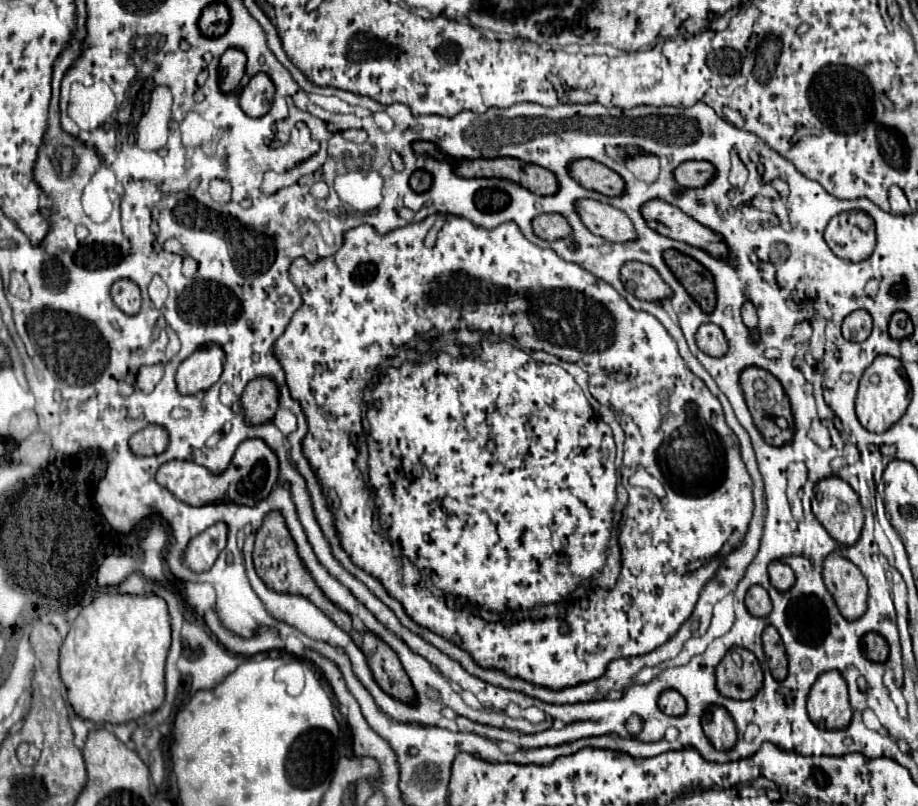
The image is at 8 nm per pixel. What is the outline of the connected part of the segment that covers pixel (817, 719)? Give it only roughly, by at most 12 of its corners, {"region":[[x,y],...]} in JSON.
{"region":[[838,671],[816,679],[810,721],[846,729],[852,721],[848,685]]}

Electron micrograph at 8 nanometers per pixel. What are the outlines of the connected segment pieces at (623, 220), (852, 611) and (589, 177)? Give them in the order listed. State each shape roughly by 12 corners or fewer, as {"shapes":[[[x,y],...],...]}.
{"shapes":[[[578,203],[584,225],[612,243],[638,239],[630,217],[612,205]],[[838,553],[824,561],[824,583],[840,613],[866,613],[868,585]],[[578,159],[570,173],[602,195],[624,193],[624,179],[598,161]]]}

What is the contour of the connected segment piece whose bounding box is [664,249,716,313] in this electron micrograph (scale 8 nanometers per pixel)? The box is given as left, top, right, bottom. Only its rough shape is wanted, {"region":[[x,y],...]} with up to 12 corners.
{"region":[[674,249],[664,261],[690,297],[712,313],[716,307],[712,273]]}

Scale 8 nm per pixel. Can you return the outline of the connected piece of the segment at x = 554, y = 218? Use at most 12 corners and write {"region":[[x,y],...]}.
{"region":[[558,213],[538,215],[532,227],[546,241],[572,233],[566,217]]}

